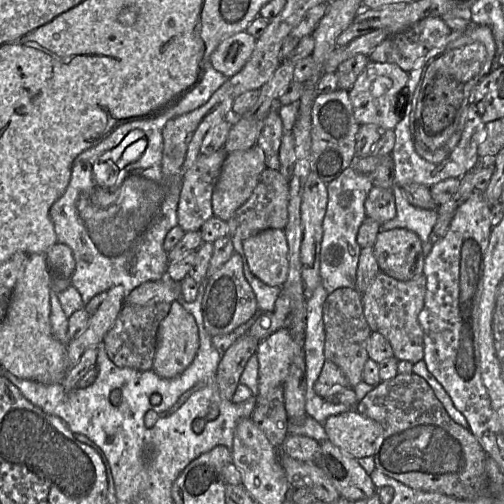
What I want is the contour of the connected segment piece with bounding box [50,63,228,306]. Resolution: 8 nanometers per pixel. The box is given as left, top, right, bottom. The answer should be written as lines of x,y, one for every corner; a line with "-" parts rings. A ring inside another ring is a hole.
208,63
200,81
176,105
171,104
156,115
120,124
100,143
82,152
74,160
69,184
63,195
51,206
50,217
58,241
68,245
73,251
75,271
71,283
80,293
84,306
95,296
114,286
123,286
129,293
146,282
161,280
167,273
168,252
163,247
163,242
169,230
178,226
177,208
183,178
167,177
162,171
162,130
168,120
204,105
227,79
-
129,137
131,142
123,150
133,147
136,150
129,151
121,159
118,151
-
133,154
135,161
123,165
-
109,157
116,157
116,161
110,161

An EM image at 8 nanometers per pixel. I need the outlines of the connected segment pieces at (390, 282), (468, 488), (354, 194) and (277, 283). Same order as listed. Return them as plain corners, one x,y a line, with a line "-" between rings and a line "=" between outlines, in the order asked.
380,271
362,295
364,316
372,332
382,334
390,343
394,357
412,364
424,358
424,333
418,321
427,291
424,274
410,281
396,280
=
414,372
380,381
355,409
379,423
381,435
374,453
375,467
413,489
438,492
461,500
487,494
487,454
469,429
451,419
430,385
=
351,166
327,184
328,200
320,250
320,275
327,295
338,288
355,289
362,250
357,242
357,234
366,219
365,201
372,186
370,175
359,174
=
281,229
261,231
242,242
251,273
268,286
281,288
287,279
288,243

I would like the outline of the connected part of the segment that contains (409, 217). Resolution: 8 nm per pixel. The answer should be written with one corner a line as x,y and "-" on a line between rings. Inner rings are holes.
394,183
392,192
396,204
396,216
382,224
383,230
407,229
416,233
422,241
423,255
426,257
434,243
430,240
430,234
437,223
437,210
421,209
410,204
403,189

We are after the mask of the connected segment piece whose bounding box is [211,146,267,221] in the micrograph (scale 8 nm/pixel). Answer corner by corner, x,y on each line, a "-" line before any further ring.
257,146
229,153
212,193
213,215
228,221
250,197
266,168
264,153

